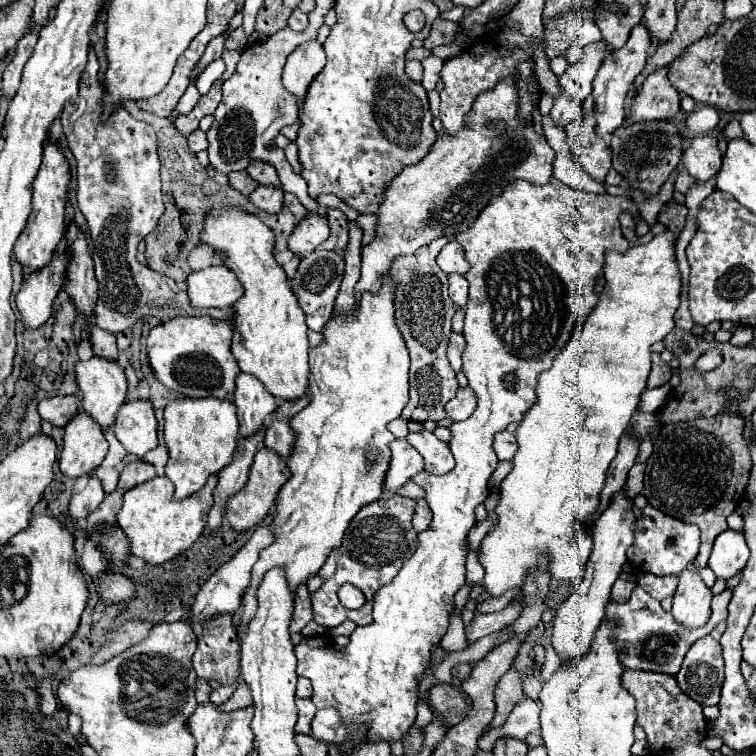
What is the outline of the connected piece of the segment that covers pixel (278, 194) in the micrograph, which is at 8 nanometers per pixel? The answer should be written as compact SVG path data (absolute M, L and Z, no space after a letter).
M256 187L252 193L250 193L250 203L262 211L268 211L268 213L280 213L282 209L282 197L284 197L284 191L282 189L270 189L270 187Z

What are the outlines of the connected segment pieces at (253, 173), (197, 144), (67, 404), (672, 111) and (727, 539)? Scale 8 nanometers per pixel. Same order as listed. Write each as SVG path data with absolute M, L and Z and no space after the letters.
M254 161L254 165L250 165L250 169L246 169L246 171L258 185L272 185L272 187L280 185L278 173L272 165L262 165L262 163Z
M196 129L194 133L190 133L190 135L188 135L188 145L190 145L190 149L192 149L194 153L208 149L206 133L204 133L204 131L200 131L200 129Z
M76 395L50 397L38 403L38 413L42 419L50 421L54 427L64 427L80 409L80 399Z
M662 67L646 77L640 93L632 101L632 113L626 123L670 119L680 111L680 93L668 81L668 69Z
M726 529L724 533L718 535L718 541L714 541L708 567L714 571L716 579L728 581L746 567L748 557L750 557L750 549L744 541L744 535L740 531Z

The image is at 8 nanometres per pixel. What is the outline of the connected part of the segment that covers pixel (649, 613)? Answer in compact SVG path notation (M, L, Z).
M636 587L626 603L608 603L606 617L616 625L612 637L618 647L622 667L676 675L680 671L682 659L688 653L688 649L692 647L692 643L704 635L710 635L710 631L718 625L718 621L726 619L730 593L732 591L722 591L720 595L716 595L712 599L712 617L706 623L706 627L702 627L702 629L686 629L682 625L676 625L672 613L666 613L660 607L660 603L654 597L650 597L642 587Z

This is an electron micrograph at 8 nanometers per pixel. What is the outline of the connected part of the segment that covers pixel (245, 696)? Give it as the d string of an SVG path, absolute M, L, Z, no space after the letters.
M240 681L240 687L236 689L234 697L230 697L230 701L222 703L222 705L220 705L220 709L222 709L222 711L224 712L232 712L236 711L236 709L244 709L244 707L248 707L251 704L251 691L246 685L246 683L244 683L244 681Z

